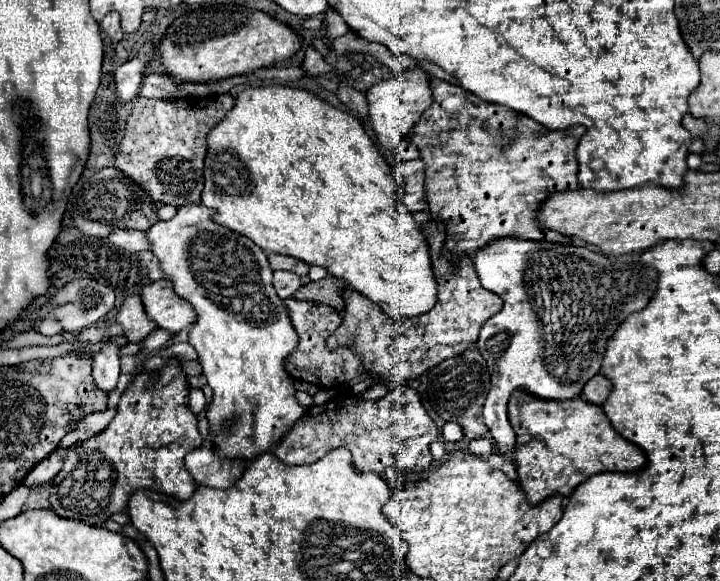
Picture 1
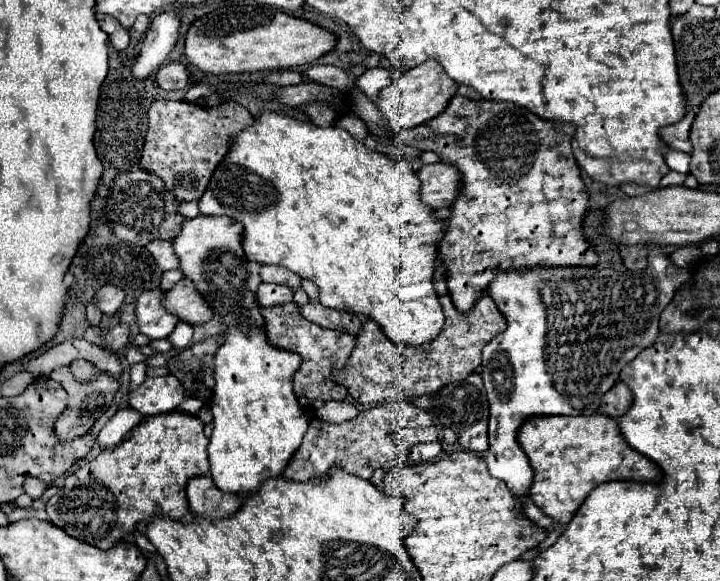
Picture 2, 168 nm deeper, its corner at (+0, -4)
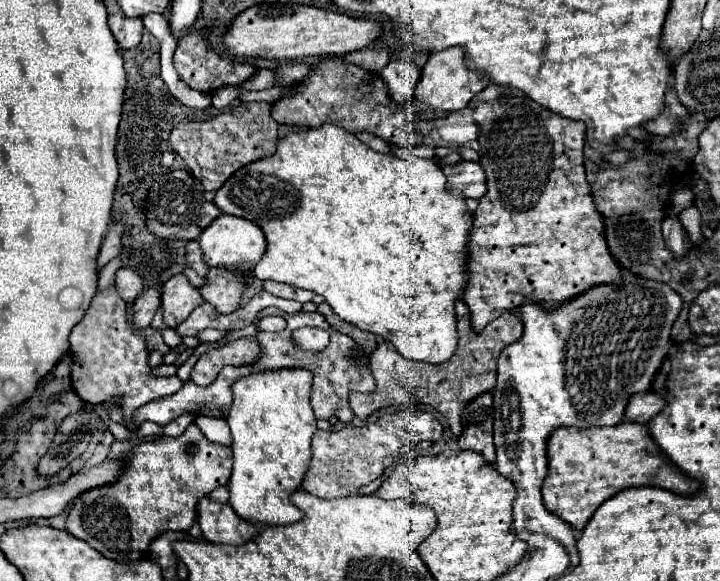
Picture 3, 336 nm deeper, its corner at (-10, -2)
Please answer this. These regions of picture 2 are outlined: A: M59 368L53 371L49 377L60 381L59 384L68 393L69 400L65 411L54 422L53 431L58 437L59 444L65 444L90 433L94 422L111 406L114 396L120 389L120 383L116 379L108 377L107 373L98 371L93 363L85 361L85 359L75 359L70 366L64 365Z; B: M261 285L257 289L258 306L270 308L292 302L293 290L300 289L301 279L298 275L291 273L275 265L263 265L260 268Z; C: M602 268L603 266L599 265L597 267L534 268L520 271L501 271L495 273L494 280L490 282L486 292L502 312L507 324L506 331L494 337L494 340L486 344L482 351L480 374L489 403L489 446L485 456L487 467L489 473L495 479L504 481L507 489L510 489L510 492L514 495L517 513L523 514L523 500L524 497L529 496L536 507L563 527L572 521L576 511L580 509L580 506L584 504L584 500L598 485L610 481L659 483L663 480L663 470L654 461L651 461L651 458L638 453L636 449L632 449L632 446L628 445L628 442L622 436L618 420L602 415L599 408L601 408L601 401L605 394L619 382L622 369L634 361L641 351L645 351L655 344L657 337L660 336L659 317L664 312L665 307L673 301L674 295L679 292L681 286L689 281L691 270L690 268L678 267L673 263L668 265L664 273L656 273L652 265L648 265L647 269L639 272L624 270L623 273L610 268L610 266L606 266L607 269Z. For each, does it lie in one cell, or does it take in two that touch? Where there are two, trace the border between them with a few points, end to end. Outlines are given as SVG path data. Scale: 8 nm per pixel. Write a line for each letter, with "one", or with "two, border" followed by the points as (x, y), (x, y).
A: two, border (69, 366), (73, 377), (81, 383), (93, 380), (98, 371)
B: two, border (261, 283), (284, 284), (293, 289)
C: two, border (598, 412), (592, 415), (534, 416), (519, 427), (517, 440), (533, 469), (529, 495)

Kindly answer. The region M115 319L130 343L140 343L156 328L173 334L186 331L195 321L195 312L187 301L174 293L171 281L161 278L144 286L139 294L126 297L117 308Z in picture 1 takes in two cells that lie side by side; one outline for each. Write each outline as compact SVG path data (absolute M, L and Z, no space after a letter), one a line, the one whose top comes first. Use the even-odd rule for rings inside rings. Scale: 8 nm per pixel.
M161 278L139 293L144 312L157 328L169 333L186 331L195 321L194 308L174 293L171 281Z
M139 294L126 297L116 310L115 323L124 329L130 343L140 343L157 328L144 312Z

